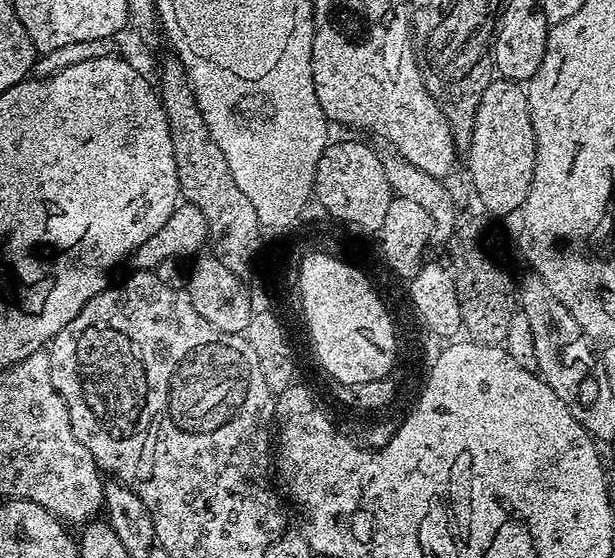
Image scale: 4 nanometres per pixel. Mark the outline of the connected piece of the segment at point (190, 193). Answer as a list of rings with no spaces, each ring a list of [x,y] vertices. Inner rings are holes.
[[[170,56],[164,59],[159,69],[157,92],[169,123],[169,139],[173,139],[173,163],[177,163],[182,200],[205,215],[213,245],[215,241],[214,256],[219,257],[229,271],[246,274],[247,264],[253,261],[251,252],[255,242],[253,203],[249,203],[245,191],[237,187],[237,179],[233,179],[233,171],[229,171],[229,163],[225,163],[225,154],[217,143],[213,143],[209,127],[205,127],[205,115],[201,115],[201,107],[197,107],[193,87],[187,78],[187,68],[178,56]]]

